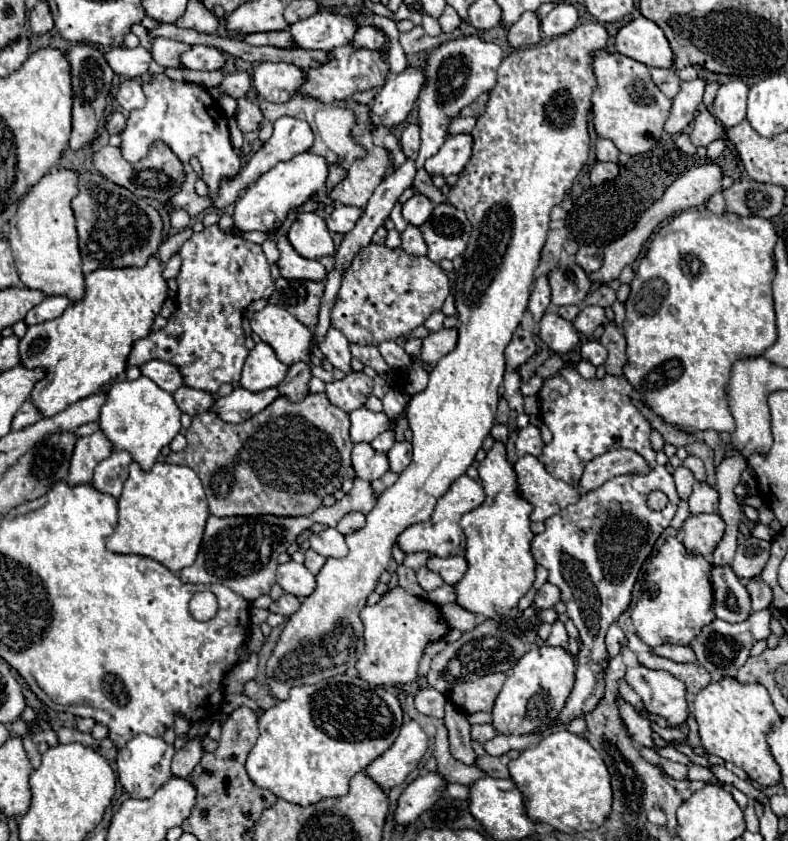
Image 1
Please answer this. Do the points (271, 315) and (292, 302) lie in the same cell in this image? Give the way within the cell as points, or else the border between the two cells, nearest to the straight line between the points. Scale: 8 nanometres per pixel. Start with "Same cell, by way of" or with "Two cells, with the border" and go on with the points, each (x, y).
Two cells, with the border (269, 304), (286, 309), (290, 315), (293, 315), (302, 325), (305, 325), (313, 332)

